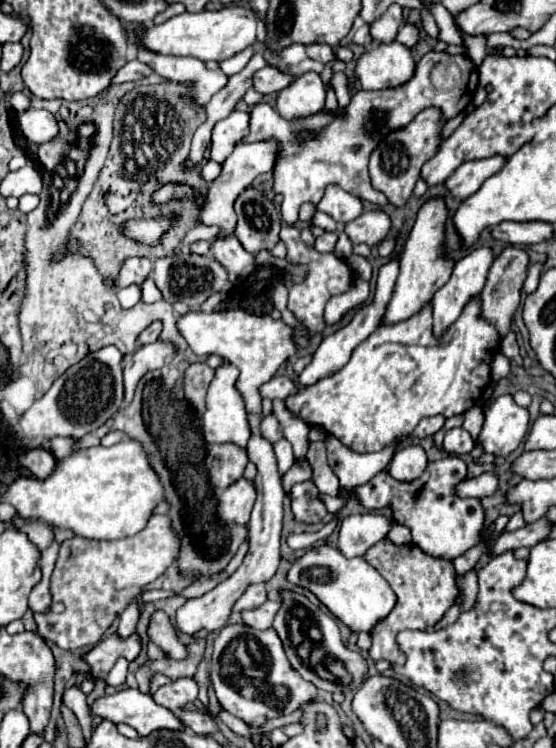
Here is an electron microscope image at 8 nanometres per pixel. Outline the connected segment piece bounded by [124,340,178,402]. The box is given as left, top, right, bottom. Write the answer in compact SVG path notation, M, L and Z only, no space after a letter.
M154 342L138 348L134 354L126 356L124 360L124 386L126 386L126 402L132 400L138 380L156 368L162 368L166 364L166 358L174 356L178 350L172 342Z

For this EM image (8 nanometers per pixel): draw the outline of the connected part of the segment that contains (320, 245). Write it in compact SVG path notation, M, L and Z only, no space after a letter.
M324 232L322 236L316 238L314 248L316 248L318 252L332 252L332 250L334 250L334 244L336 244L336 238L338 238L338 234L328 234L328 232Z

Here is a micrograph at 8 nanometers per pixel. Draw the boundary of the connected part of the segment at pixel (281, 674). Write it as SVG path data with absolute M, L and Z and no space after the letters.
M228 624L220 630L218 638L214 640L210 680L212 680L212 686L216 690L220 706L252 726L264 724L262 720L266 720L266 718L278 718L284 714L292 714L292 710L296 710L300 704L314 700L316 692L318 692L318 688L312 682L304 680L300 676L300 672L290 666L290 662L284 654L282 642L280 642L274 628L256 630L256 628L250 628L246 624Z

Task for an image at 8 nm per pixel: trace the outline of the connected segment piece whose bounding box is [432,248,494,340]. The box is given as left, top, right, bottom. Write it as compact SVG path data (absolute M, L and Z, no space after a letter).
M476 248L476 250L468 252L460 262L456 262L450 280L436 292L436 296L432 300L432 316L434 316L434 330L432 332L434 332L436 340L440 340L444 336L444 332L458 320L464 306L482 292L482 288L486 284L488 270L492 266L492 260L494 260L494 254L490 248Z

